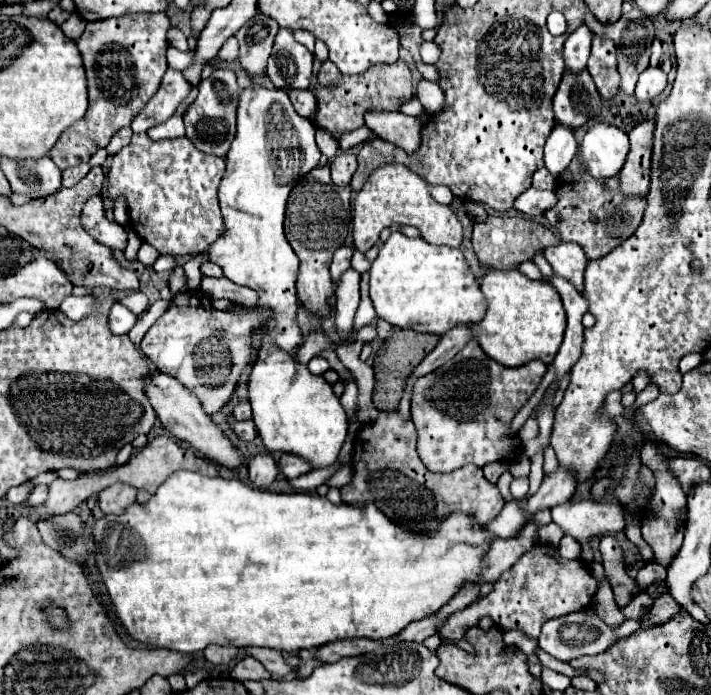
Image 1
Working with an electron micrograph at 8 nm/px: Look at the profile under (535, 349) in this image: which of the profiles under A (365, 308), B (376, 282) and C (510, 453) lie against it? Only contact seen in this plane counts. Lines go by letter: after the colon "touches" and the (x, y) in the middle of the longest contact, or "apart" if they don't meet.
A: apart
B: touches (486, 303)
C: touches (504, 364)

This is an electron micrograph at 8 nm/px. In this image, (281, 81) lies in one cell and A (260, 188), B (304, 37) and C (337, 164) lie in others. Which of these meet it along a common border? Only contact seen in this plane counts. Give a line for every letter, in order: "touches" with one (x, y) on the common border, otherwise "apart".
A: touches (281, 89)
B: touches (303, 45)
C: apart

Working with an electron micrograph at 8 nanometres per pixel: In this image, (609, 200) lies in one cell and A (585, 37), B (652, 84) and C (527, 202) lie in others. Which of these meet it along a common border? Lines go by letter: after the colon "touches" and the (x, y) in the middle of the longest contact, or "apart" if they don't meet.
A: apart
B: apart
C: touches (555, 201)

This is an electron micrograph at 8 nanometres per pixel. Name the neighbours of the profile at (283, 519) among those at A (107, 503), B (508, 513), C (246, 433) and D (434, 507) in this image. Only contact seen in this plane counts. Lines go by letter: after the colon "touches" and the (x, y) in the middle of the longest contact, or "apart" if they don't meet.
A: touches (123, 513)
B: touches (490, 530)
C: apart
D: touches (411, 529)

